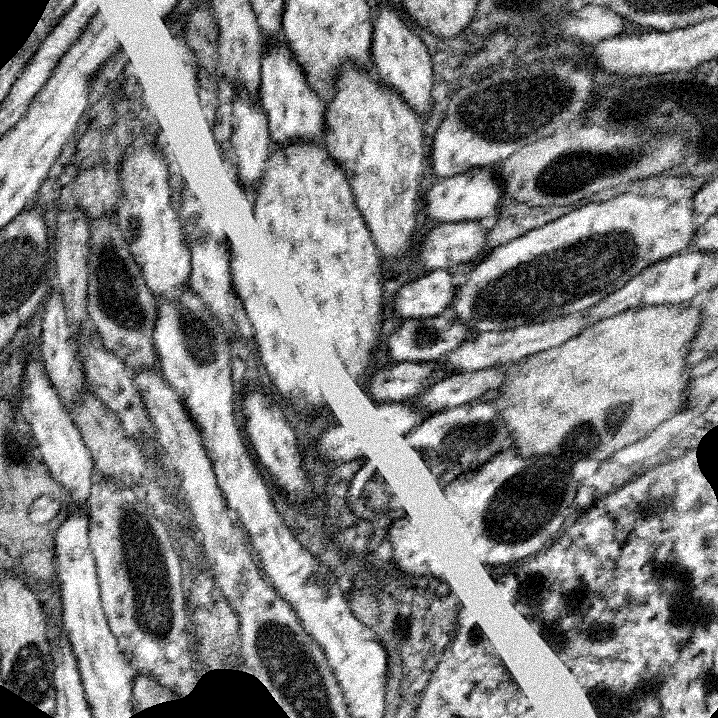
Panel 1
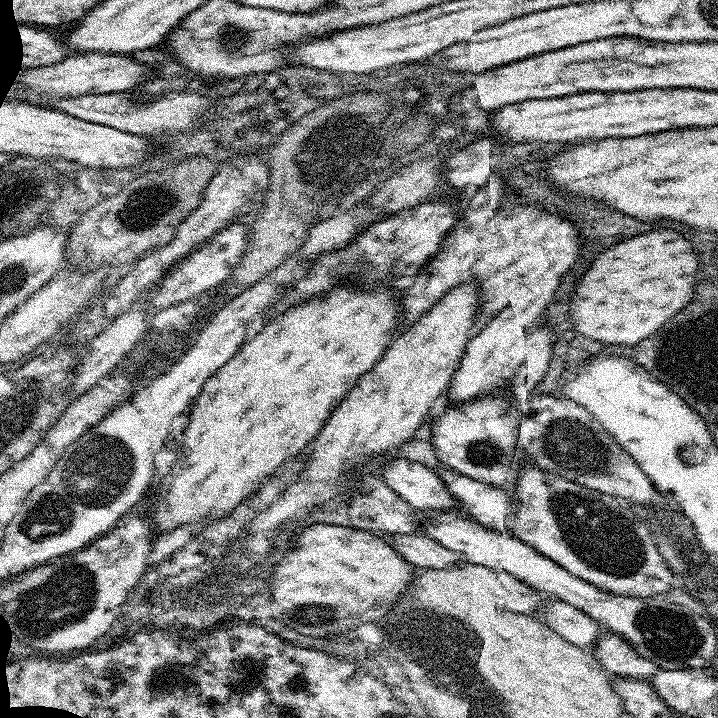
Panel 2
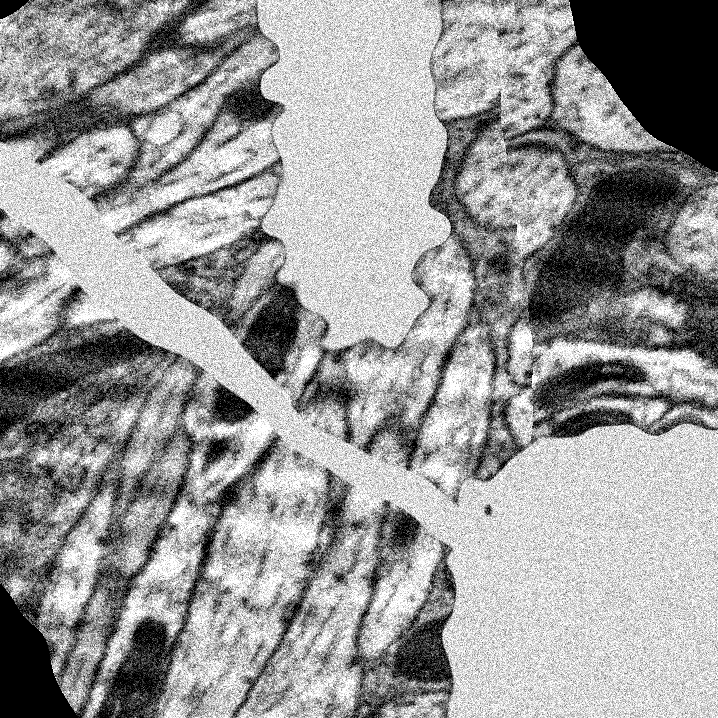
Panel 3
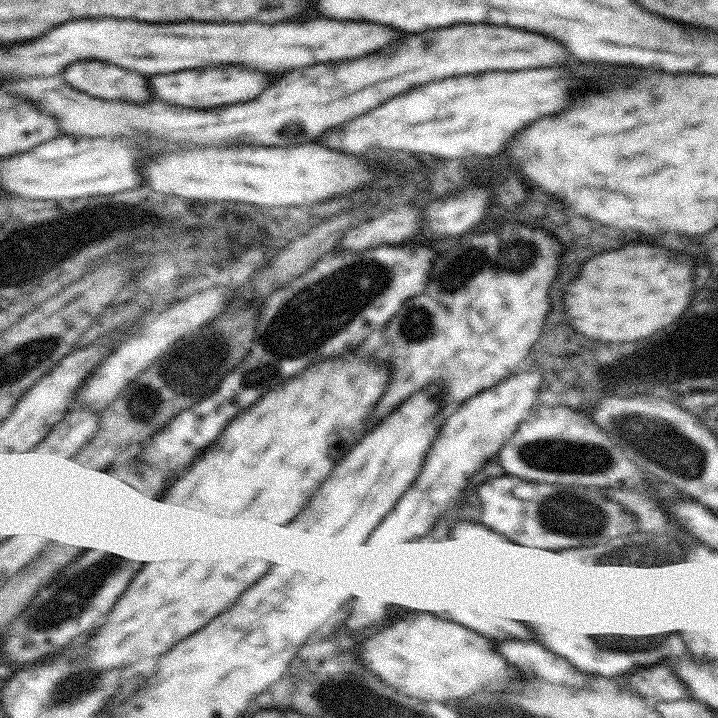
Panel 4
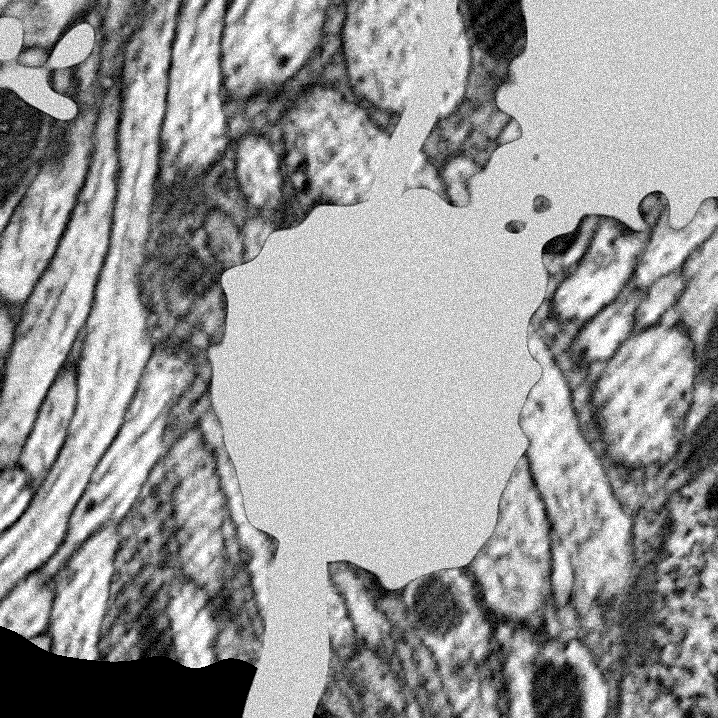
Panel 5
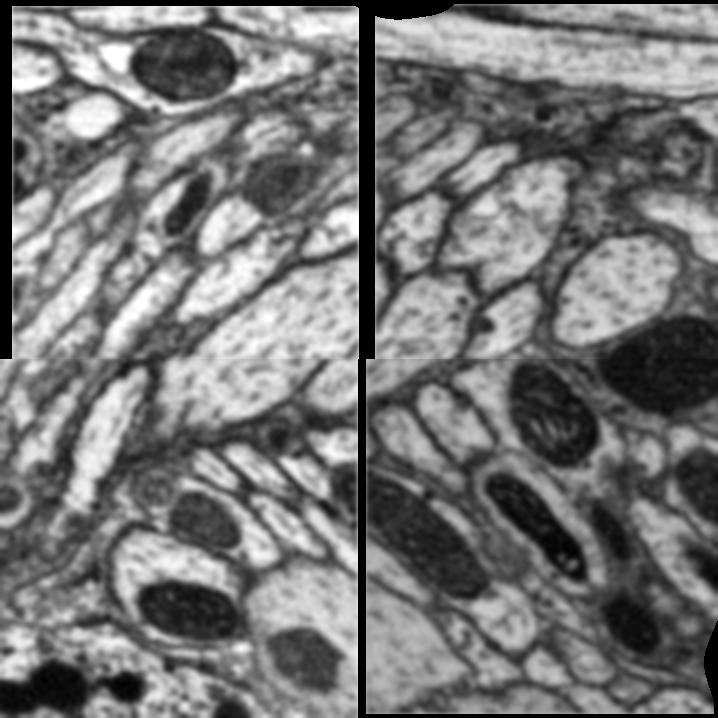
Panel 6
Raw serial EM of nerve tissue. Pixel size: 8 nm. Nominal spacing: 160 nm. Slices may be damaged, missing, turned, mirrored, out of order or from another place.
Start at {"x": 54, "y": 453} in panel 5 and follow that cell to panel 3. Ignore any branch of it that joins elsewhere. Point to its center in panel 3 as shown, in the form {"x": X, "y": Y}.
{"x": 91, "y": 164}

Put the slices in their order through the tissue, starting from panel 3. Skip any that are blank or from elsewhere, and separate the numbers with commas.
3, 4, 5, 2, 6, 1

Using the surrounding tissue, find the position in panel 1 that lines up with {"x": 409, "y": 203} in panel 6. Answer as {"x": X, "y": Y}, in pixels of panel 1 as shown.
{"x": 267, "y": 125}

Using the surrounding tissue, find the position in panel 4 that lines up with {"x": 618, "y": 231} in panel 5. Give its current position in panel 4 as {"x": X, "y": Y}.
{"x": 553, "y": 508}

